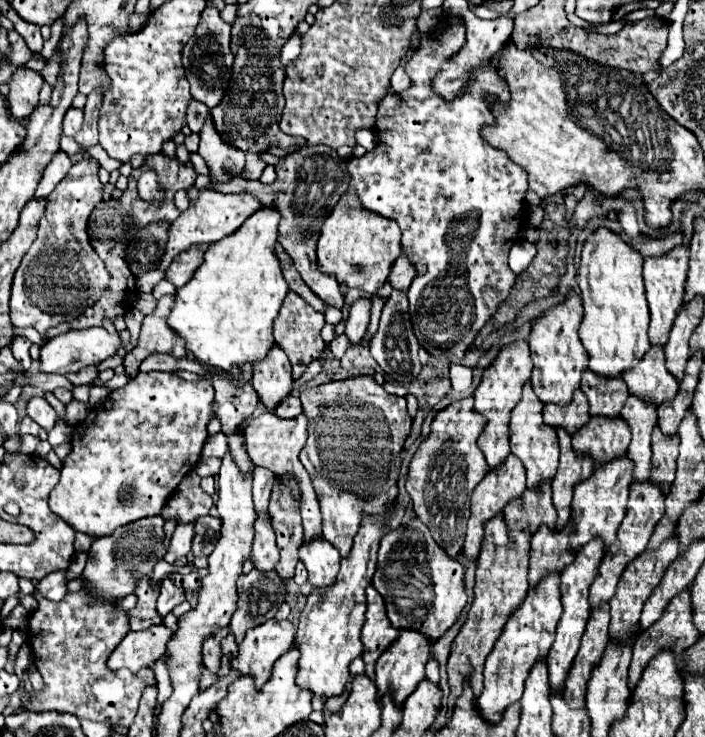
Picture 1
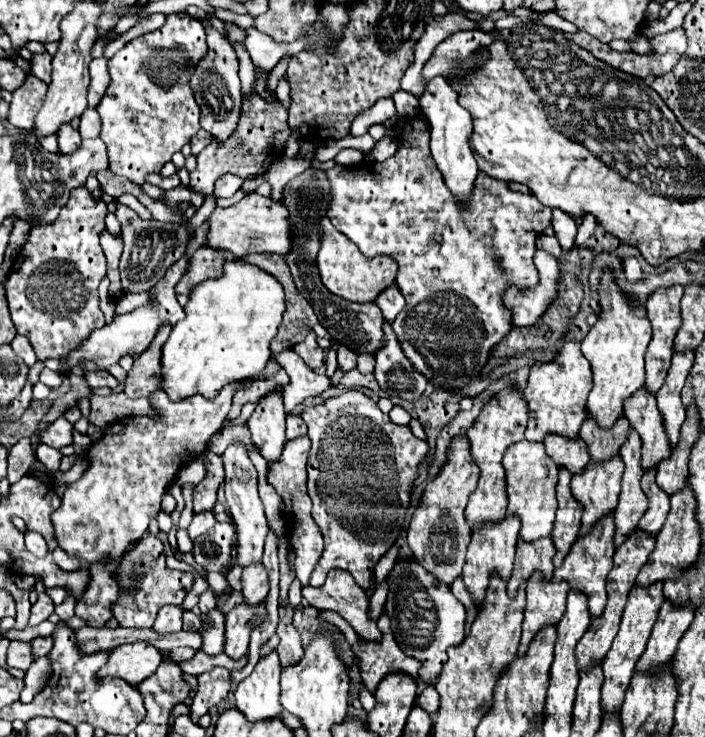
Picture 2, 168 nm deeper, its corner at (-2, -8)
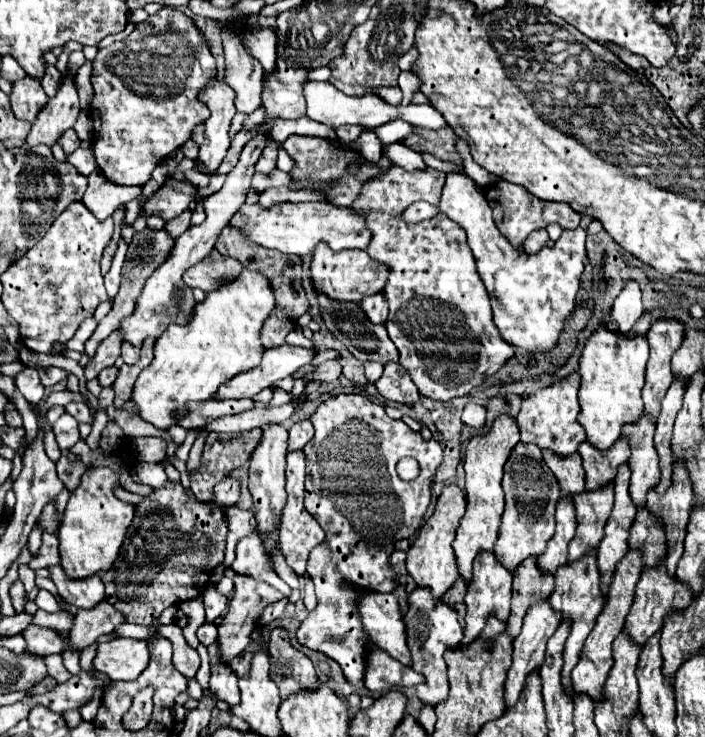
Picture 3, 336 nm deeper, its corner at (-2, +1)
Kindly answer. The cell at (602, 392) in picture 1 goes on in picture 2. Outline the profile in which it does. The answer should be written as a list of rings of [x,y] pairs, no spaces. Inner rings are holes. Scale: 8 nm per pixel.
[[[585,411],[585,421],[583,421],[579,435],[583,435],[583,439],[589,447],[591,459],[601,461],[601,459],[613,457],[621,449],[623,441],[627,439],[627,429],[629,429],[629,423],[627,423],[625,415],[621,415],[613,427],[603,429],[595,423],[591,413]]]

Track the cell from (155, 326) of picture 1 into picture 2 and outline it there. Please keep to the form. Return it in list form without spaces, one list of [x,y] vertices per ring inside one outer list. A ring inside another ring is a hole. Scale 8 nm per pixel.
[[[167,323],[159,327],[159,335],[155,335],[155,339],[151,341],[151,347],[147,347],[147,351],[143,351],[139,359],[135,359],[131,371],[125,377],[125,393],[131,399],[147,397],[151,391],[159,389],[159,383],[163,381],[159,379],[161,347],[167,341],[169,333],[171,333],[171,327],[167,327]]]

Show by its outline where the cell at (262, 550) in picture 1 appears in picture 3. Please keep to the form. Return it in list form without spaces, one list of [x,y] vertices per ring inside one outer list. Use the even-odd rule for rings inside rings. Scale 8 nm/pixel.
[[[237,574],[233,578],[235,582],[235,594],[229,602],[229,610],[219,626],[219,634],[217,634],[217,646],[219,646],[219,658],[223,658],[223,662],[231,662],[235,656],[239,656],[247,646],[249,646],[249,634],[253,630],[253,620],[263,612],[263,608],[271,602],[277,602],[283,598],[281,592],[273,590],[273,586],[269,586],[267,582],[259,582],[255,578],[249,578],[249,576],[241,576]]]

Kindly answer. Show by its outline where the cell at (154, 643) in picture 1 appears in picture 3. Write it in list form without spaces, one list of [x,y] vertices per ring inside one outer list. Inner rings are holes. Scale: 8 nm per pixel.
[[[119,638],[97,646],[93,666],[109,680],[135,680],[149,664],[147,642]]]

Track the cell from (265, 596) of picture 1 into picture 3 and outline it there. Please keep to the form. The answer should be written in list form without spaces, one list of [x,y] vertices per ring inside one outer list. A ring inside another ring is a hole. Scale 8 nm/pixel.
[[[215,644],[209,646],[209,656],[211,656],[211,694],[215,700],[227,702],[231,708],[239,704],[239,686],[237,686],[237,676],[231,672],[227,664],[221,662],[219,658],[219,648]]]

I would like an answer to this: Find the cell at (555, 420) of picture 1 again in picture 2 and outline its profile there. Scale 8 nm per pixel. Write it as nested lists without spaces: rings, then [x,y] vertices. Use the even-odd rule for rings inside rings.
[[[547,435],[547,439],[543,441],[547,455],[553,457],[553,461],[559,467],[567,467],[573,475],[581,473],[587,465],[587,461],[591,459],[587,455],[587,443],[583,443],[583,439],[563,439],[563,435]]]

